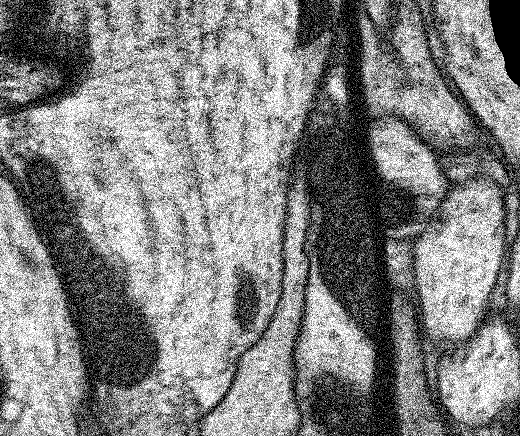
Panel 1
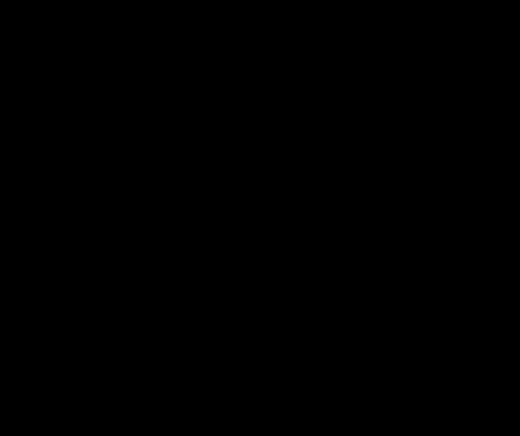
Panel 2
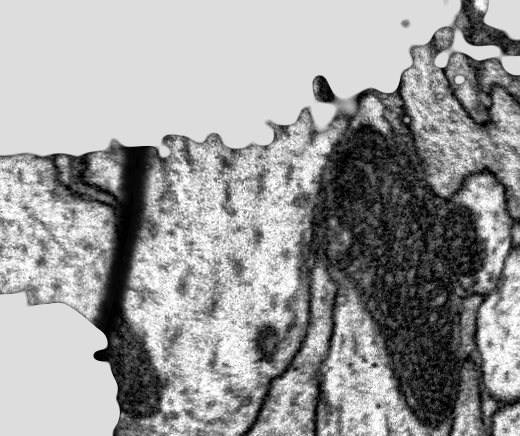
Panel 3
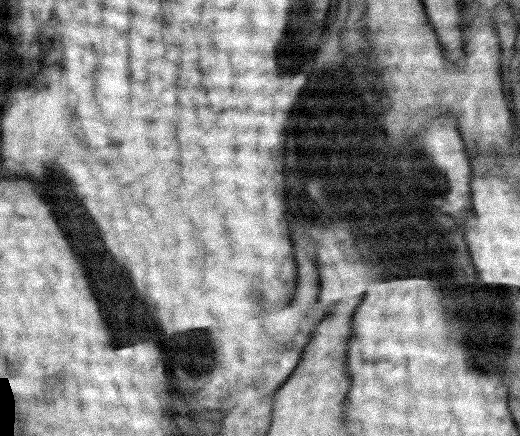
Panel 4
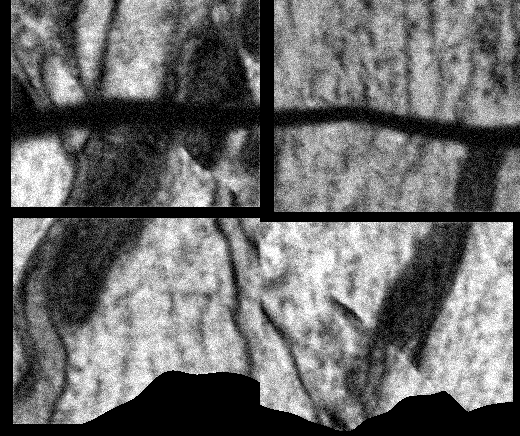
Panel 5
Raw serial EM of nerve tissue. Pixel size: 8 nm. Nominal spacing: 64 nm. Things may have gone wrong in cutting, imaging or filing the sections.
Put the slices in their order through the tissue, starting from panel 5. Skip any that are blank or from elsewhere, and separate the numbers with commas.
5, 4, 3, 1

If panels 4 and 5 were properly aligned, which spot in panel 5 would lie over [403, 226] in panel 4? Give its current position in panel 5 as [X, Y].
[131, 146]

